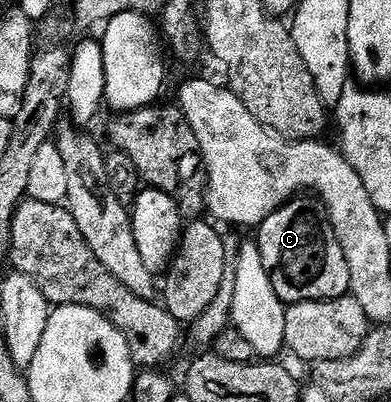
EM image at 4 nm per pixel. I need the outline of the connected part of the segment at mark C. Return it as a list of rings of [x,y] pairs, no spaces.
[[[290,199],[261,223],[256,235],[261,260],[282,303],[320,303],[323,299],[340,299],[350,294],[347,257],[343,257],[343,249],[320,199]]]

